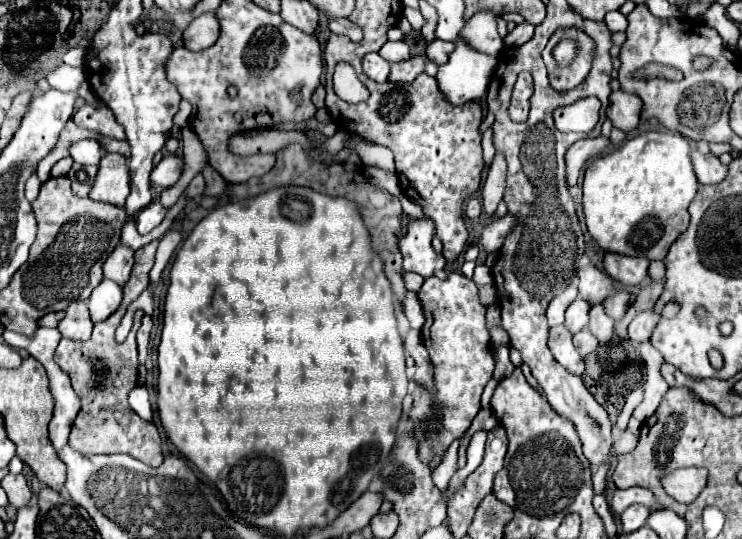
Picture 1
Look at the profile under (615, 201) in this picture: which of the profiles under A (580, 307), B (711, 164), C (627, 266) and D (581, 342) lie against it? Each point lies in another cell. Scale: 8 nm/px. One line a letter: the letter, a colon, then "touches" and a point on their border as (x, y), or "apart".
A: apart
B: touches (693, 166)
C: touches (628, 255)
D: apart

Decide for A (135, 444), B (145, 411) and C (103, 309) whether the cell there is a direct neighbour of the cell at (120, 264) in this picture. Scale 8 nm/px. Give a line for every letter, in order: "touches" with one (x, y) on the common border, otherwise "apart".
A: touches (132, 268)
B: apart
C: touches (113, 280)

